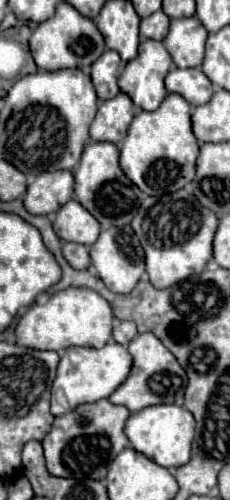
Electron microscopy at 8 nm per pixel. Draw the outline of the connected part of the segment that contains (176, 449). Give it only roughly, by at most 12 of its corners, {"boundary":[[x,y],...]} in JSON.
{"boundary":[[179,405],[131,413],[131,447],[161,467],[189,461],[195,419]]}

